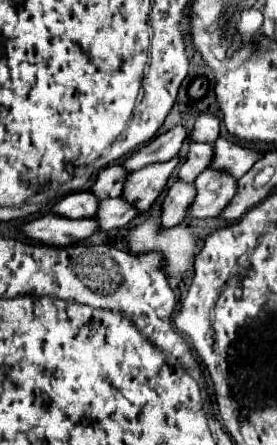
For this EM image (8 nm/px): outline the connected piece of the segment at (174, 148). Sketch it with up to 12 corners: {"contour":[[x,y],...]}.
{"contour":[[175,125],[159,135],[123,165],[137,171],[169,161],[179,153],[187,129]]}

